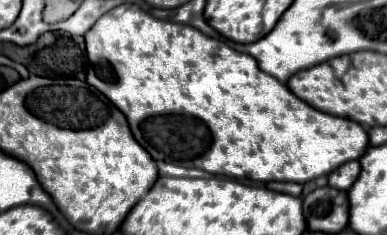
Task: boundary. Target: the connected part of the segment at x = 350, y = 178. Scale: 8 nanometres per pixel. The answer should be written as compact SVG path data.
M357 160L347 162L329 174L329 186L339 188L339 190L349 190L351 184L359 178L359 172L361 172L361 168L359 168Z

